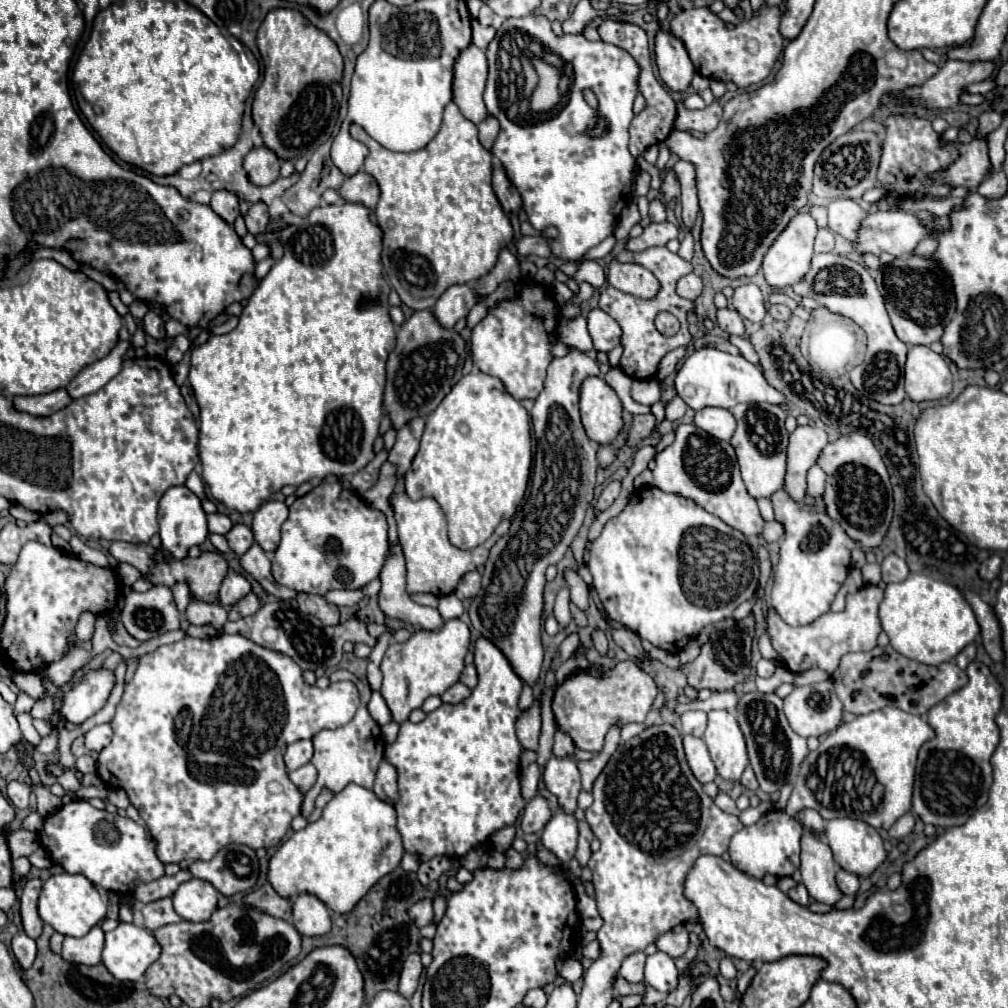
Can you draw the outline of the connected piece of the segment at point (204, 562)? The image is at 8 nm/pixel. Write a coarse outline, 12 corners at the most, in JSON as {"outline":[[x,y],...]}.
{"outline":[[220,552],[174,558],[150,570],[172,588],[186,582],[194,600],[216,602],[228,572]]}

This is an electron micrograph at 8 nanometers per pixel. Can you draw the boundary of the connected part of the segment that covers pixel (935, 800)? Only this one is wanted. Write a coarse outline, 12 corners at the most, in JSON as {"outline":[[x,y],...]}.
{"outline":[[982,662],[930,708],[912,810],[962,826],[986,804],[1004,690]]}

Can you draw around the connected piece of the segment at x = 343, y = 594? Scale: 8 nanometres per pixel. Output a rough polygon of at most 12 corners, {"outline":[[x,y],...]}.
{"outline":[[330,590],[324,598],[336,606],[356,606],[360,590]]}

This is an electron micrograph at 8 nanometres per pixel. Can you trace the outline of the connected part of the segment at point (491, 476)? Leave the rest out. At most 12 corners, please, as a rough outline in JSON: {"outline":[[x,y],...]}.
{"outline":[[484,372],[426,418],[406,474],[448,538],[486,542],[524,499],[528,412]]}

